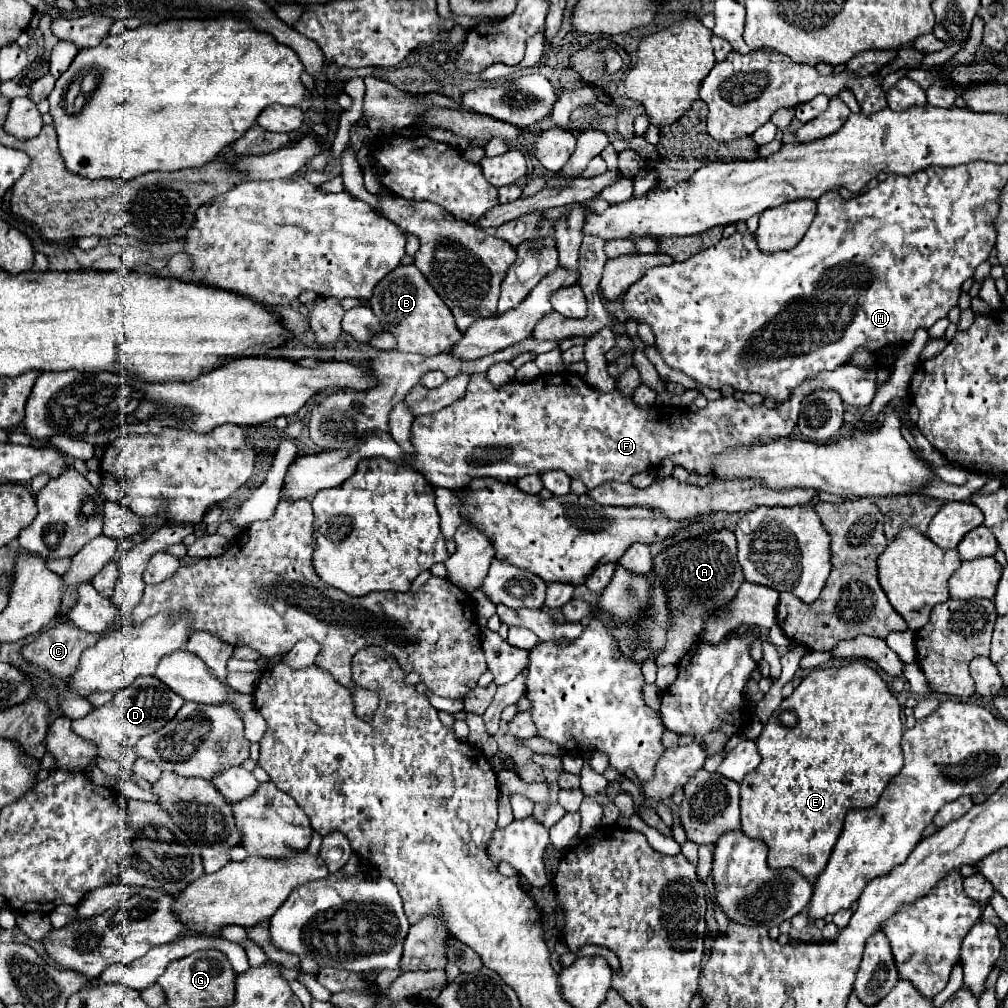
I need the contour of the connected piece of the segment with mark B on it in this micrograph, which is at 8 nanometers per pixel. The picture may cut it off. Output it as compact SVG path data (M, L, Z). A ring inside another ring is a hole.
M397 266L379 286L375 286L375 294L369 300L371 310L381 320L385 332L389 332L397 340L397 350L403 352L421 352L425 356L437 356L441 352L451 350L459 338L463 336L455 322L451 310L443 304L443 300L431 290L423 274L417 266Z

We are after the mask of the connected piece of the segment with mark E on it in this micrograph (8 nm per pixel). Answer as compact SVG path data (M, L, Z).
M853 660L841 668L819 668L813 670L809 676L805 676L801 680L801 684L793 690L793 694L789 698L785 698L779 708L771 714L769 722L765 724L763 732L759 734L757 748L761 754L761 764L749 772L743 782L741 782L741 830L745 832L745 836L749 838L761 838L767 846L769 846L769 866L771 868L787 868L793 866L797 868L803 876L807 878L817 878L831 856L831 850L843 830L843 820L849 808L869 808L879 800L879 794L885 790L887 782L903 768L903 752L901 752L901 736L903 736L903 722L901 722L901 704L897 702L897 698L889 692L887 684L881 680L879 672L869 668L867 664Z

